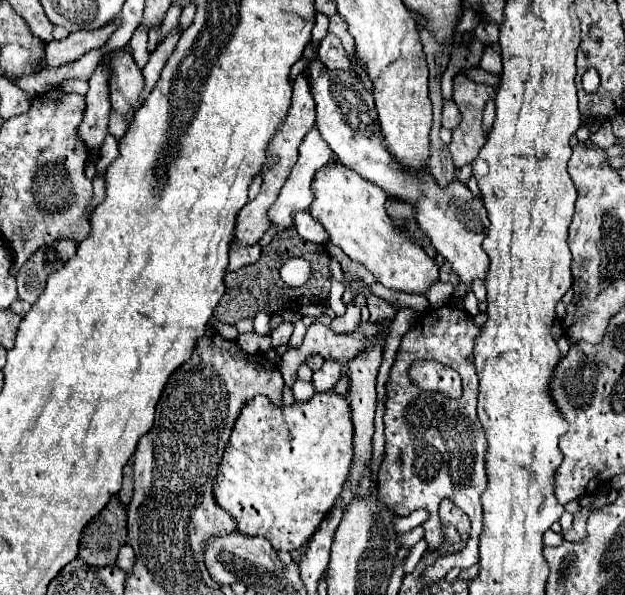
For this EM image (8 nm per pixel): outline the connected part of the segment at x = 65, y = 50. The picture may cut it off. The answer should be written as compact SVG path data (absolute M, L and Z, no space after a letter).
M114 19L114 23L100 27L98 31L74 31L64 41L50 41L46 45L46 57L44 57L44 69L46 67L60 67L64 63L70 63L84 53L92 49L100 49L106 45L110 35L120 27L120 19Z

